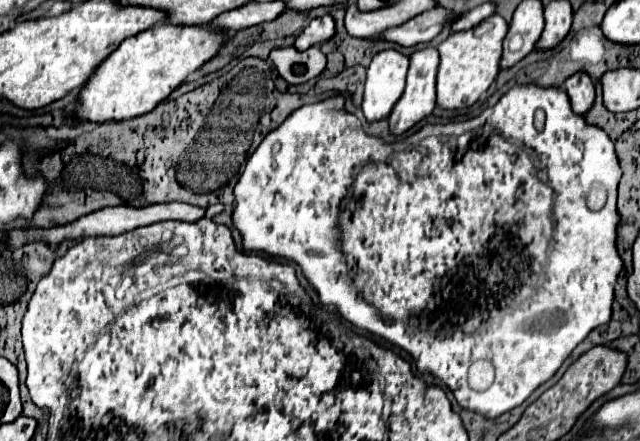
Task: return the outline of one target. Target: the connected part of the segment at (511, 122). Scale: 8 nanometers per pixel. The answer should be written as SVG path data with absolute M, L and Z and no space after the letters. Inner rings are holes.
M524 83L524 85L510 87L510 91L506 95L502 95L500 101L494 107L484 109L480 115L470 120L463 122L451 120L445 125L426 124L410 137L412 142L410 145L406 145L402 151L396 151L398 149L396 143L387 144L376 135L366 135L366 131L358 125L360 125L358 117L354 113L346 111L344 95L336 93L332 97L318 101L318 103L302 105L300 109L292 111L284 119L284 123L280 123L280 127L276 127L274 131L270 131L262 139L262 143L258 145L258 149L248 159L246 169L244 169L244 173L240 175L240 179L234 187L232 221L234 221L234 227L242 235L242 247L246 251L260 251L260 253L266 253L270 257L286 257L288 261L294 261L296 265L300 265L306 281L318 291L318 297L324 305L334 305L340 311L340 315L344 319L348 319L352 325L366 329L372 335L382 337L384 341L388 341L396 347L402 347L406 353L410 353L414 357L420 373L430 373L452 389L460 407L470 409L474 413L480 413L488 419L500 417L502 413L522 404L538 385L546 383L560 369L560 365L572 353L572 349L580 341L584 341L592 329L606 325L612 319L614 285L618 281L618 275L624 269L624 261L622 261L618 247L616 247L618 223L620 223L616 197L618 197L618 181L622 177L622 167L618 163L614 143L610 141L606 131L602 131L600 127L594 127L592 123L586 123L584 115L576 115L572 111L570 99L568 99L564 89L560 89L560 87L540 87L536 83ZM536 109L544 109L544 113L546 113L546 123L544 123L542 131L538 131L534 127L534 111ZM485 126L494 127L500 135L494 133L492 129L488 129L490 133L486 133L486 137L478 137L478 133L475 133L475 131ZM508 139L522 141L524 145L528 145L528 147L532 147L540 153L542 169L544 169L542 177L546 179L546 183L550 187L538 177L538 167L532 159L532 151L528 147L522 147L522 143L514 143L514 141L508 141ZM598 183L606 189L608 199L606 199L606 205L602 209L592 211L586 205L586 195L592 189L592 185L598 185ZM336 233L338 233L338 247L342 249L340 253L342 253L346 267L338 265ZM538 283L540 283L540 287L532 295L530 285L538 285ZM588 287L592 287L594 291L590 293ZM556 315L566 315L560 321L560 323L564 323L562 327L552 325ZM474 359L488 359L488 361L492 361L492 365L496 365L496 381L492 383L492 387L488 391L480 391L480 387L476 387L476 383L472 379L468 379L466 371L468 371L468 367Z

